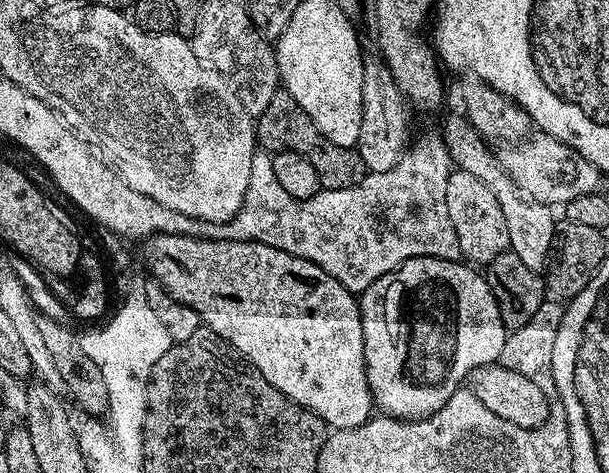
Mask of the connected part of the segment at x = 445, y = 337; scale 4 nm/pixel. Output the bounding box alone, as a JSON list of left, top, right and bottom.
[359,257,507,419]

